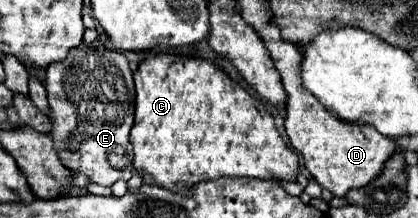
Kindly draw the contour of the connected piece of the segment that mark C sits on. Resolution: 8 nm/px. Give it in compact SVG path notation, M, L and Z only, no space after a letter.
M153 52L139 64L133 76L137 90L135 126L131 128L131 144L135 154L133 166L143 176L143 184L153 184L185 194L185 190L191 186L217 178L245 176L263 180L295 180L299 156L295 150L285 146L265 102L255 100L253 94L237 84L215 62L193 56Z

